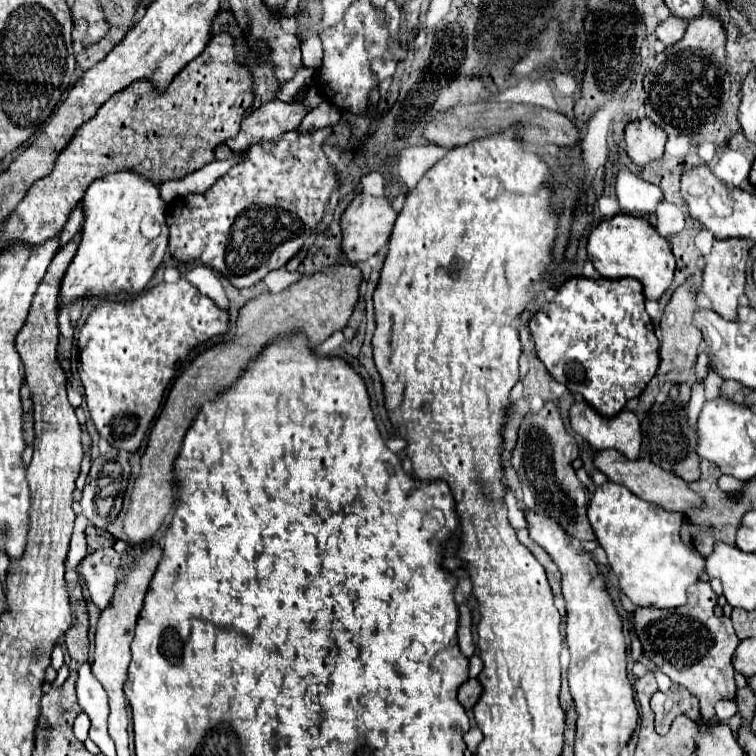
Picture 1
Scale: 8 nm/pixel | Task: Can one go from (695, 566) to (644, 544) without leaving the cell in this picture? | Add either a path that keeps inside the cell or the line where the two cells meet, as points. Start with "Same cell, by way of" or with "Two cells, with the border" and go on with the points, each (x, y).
Same cell, by way of (671, 552)

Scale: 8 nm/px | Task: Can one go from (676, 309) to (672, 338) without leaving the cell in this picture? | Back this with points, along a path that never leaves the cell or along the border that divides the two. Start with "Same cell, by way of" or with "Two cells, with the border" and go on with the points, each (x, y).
Same cell, by way of (679, 323)

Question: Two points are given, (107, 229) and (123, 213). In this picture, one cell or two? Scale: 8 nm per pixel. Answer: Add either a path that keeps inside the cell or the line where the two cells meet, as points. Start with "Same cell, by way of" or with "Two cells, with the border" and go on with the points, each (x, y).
Same cell, by way of (112, 229)

